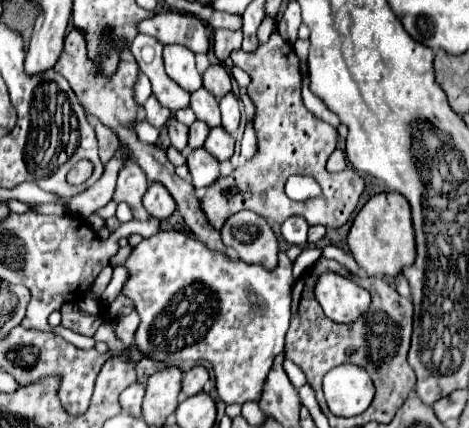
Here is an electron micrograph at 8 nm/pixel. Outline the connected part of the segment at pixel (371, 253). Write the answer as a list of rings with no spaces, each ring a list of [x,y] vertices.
[[[395,191],[373,195],[353,219],[353,225],[347,235],[347,245],[353,259],[367,275],[397,277],[405,267],[415,263],[417,255],[409,201]]]

